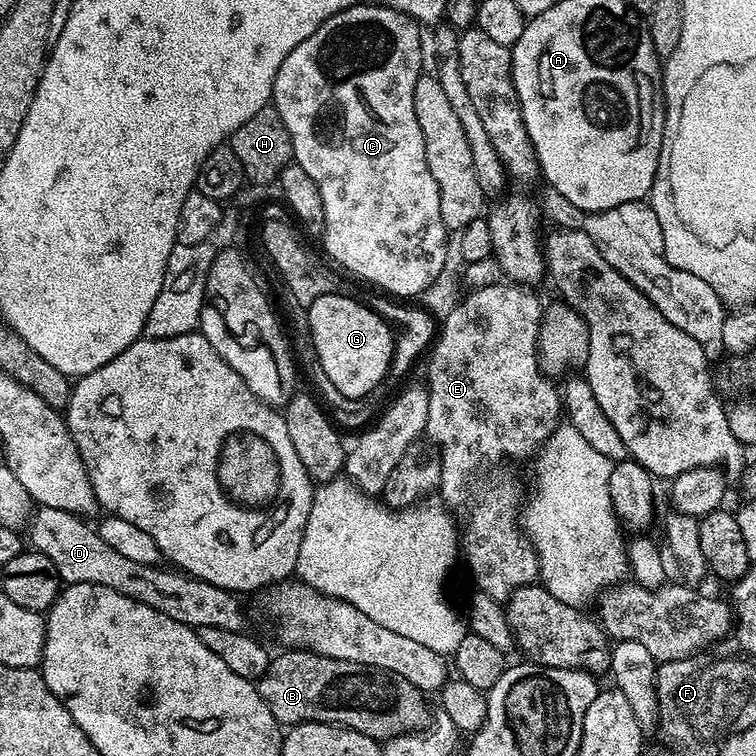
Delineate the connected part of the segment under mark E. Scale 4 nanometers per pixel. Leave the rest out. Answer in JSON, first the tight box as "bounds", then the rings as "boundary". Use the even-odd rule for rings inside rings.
{"bounds":[426,282,562,602],"boundary":[[[501,282],[494,286],[482,286],[481,288],[471,289],[465,300],[460,300],[448,312],[444,324],[439,325],[438,335],[427,353],[428,360],[428,427],[426,436],[434,445],[440,454],[440,487],[438,496],[441,501],[453,513],[465,512],[468,515],[468,521],[462,524],[462,531],[458,536],[458,544],[462,549],[462,560],[468,563],[468,572],[472,575],[475,591],[486,594],[494,598],[497,602],[507,601],[508,597],[527,584],[537,583],[540,574],[540,563],[536,557],[536,551],[532,549],[532,543],[524,534],[521,521],[518,517],[522,512],[522,496],[520,500],[520,484],[512,477],[512,472],[504,468],[504,464],[516,464],[519,460],[528,460],[532,455],[539,453],[544,444],[552,437],[552,431],[558,427],[562,420],[562,396],[558,388],[552,384],[553,381],[545,376],[544,371],[540,368],[540,354],[536,350],[538,334],[540,333],[540,318],[542,315],[542,303],[535,296],[531,287],[523,284],[513,284],[511,282]]]}

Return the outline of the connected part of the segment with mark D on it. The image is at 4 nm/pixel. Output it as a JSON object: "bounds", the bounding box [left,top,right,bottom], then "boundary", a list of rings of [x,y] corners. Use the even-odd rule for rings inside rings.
{"bounds":[26,506,245,631],"boundary":[[[40,506],[33,511],[26,525],[27,543],[35,551],[46,554],[50,562],[54,562],[65,585],[110,586],[110,590],[118,590],[139,604],[154,606],[154,610],[166,614],[166,618],[174,618],[174,622],[189,624],[197,630],[202,626],[222,626],[222,630],[245,631],[244,608],[240,605],[241,597],[237,593],[228,592],[205,580],[197,580],[186,572],[168,566],[143,564],[131,558],[122,558],[118,550],[102,542],[95,527],[90,528],[82,520],[85,519],[77,513]]]}

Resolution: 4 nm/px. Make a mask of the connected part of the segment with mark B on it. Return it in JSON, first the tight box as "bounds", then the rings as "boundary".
{"bounds":[258,652,430,742],"boundary":[[[317,652],[281,653],[269,659],[258,681],[262,702],[270,706],[270,714],[281,726],[331,724],[387,742],[393,736],[423,728],[430,719],[430,711],[424,705],[425,693],[406,682],[406,678],[358,662],[326,658]]]}

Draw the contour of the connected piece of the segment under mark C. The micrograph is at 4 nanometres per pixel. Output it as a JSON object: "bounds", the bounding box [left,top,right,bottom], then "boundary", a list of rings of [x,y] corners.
{"bounds":[271,2,450,298],"boundary":[[[362,2],[358,6],[350,6],[346,10],[342,10],[338,14],[334,14],[330,18],[326,18],[326,22],[322,22],[322,26],[318,26],[318,30],[314,30],[314,34],[310,34],[310,38],[306,38],[306,42],[298,42],[298,46],[294,46],[294,50],[290,50],[290,54],[286,54],[286,62],[282,62],[282,66],[278,70],[278,74],[274,78],[274,86],[272,87],[271,103],[278,110],[278,114],[282,114],[282,122],[286,122],[286,130],[290,130],[290,142],[292,143],[292,159],[298,166],[302,166],[302,170],[306,170],[306,174],[310,174],[310,178],[314,178],[314,182],[318,186],[318,194],[322,198],[322,210],[324,211],[324,223],[322,225],[322,233],[324,232],[324,248],[328,251],[328,256],[332,260],[337,260],[342,267],[348,272],[353,272],[356,276],[361,276],[364,280],[369,280],[372,284],[377,284],[380,288],[385,288],[388,294],[396,298],[416,298],[419,292],[424,292],[440,275],[444,272],[444,263],[448,260],[448,248],[444,245],[444,239],[450,236],[447,228],[442,222],[442,216],[438,210],[438,184],[434,182],[434,174],[430,174],[430,166],[426,166],[426,142],[422,142],[422,130],[418,127],[418,114],[414,114],[414,86],[418,82],[418,78],[422,75],[420,63],[424,60],[424,48],[420,45],[421,25],[415,20],[411,20],[405,12],[399,12],[393,8],[382,6],[379,2]]]}

